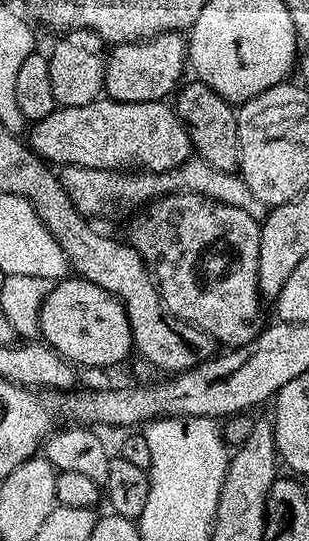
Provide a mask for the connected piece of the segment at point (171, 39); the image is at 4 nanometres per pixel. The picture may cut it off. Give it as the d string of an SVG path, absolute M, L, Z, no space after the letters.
M177 31L158 34L143 42L117 43L107 55L103 82L107 97L120 103L163 101L181 83L188 62L188 44Z

